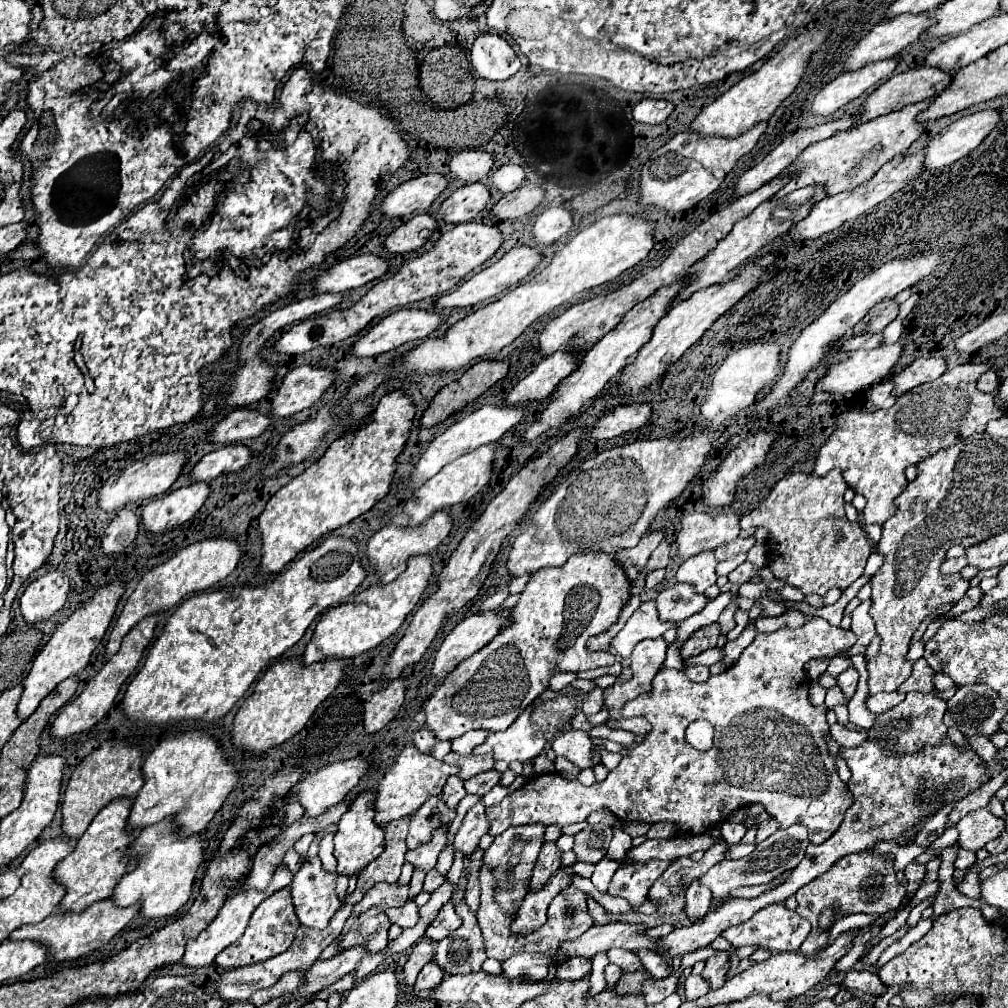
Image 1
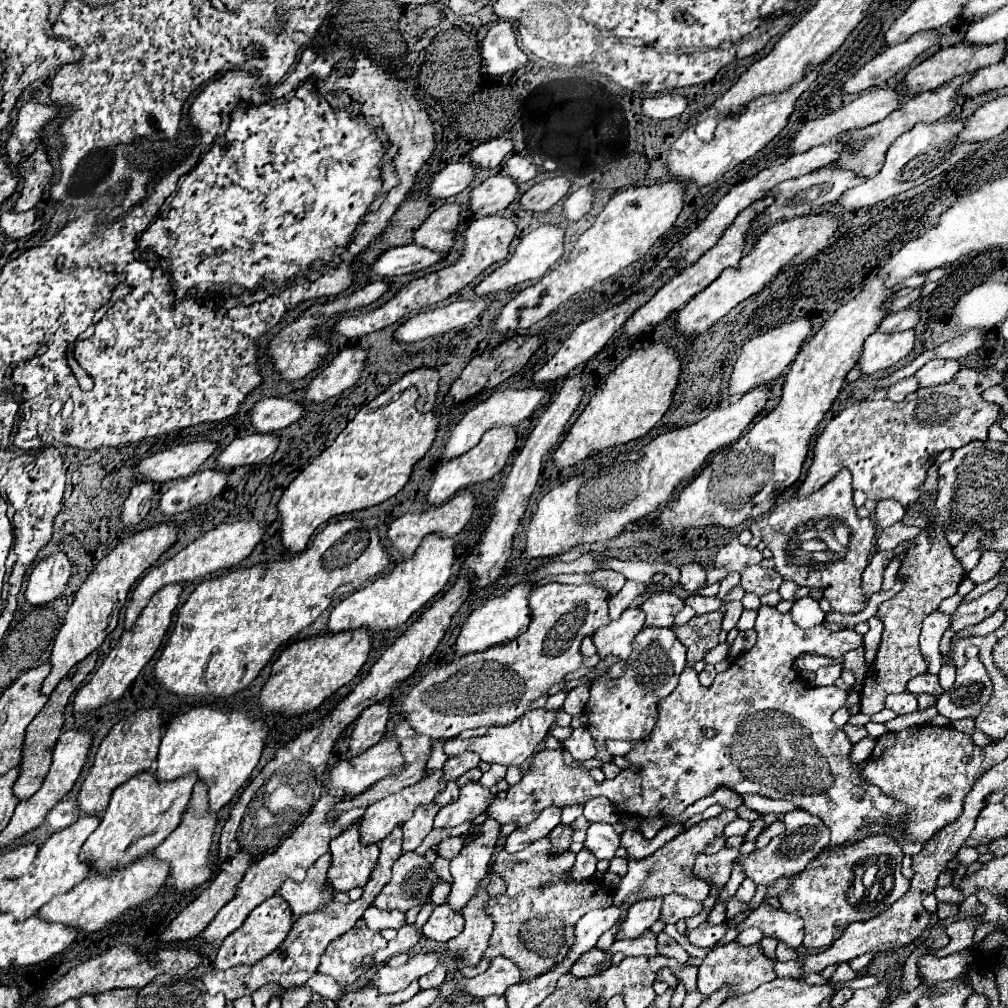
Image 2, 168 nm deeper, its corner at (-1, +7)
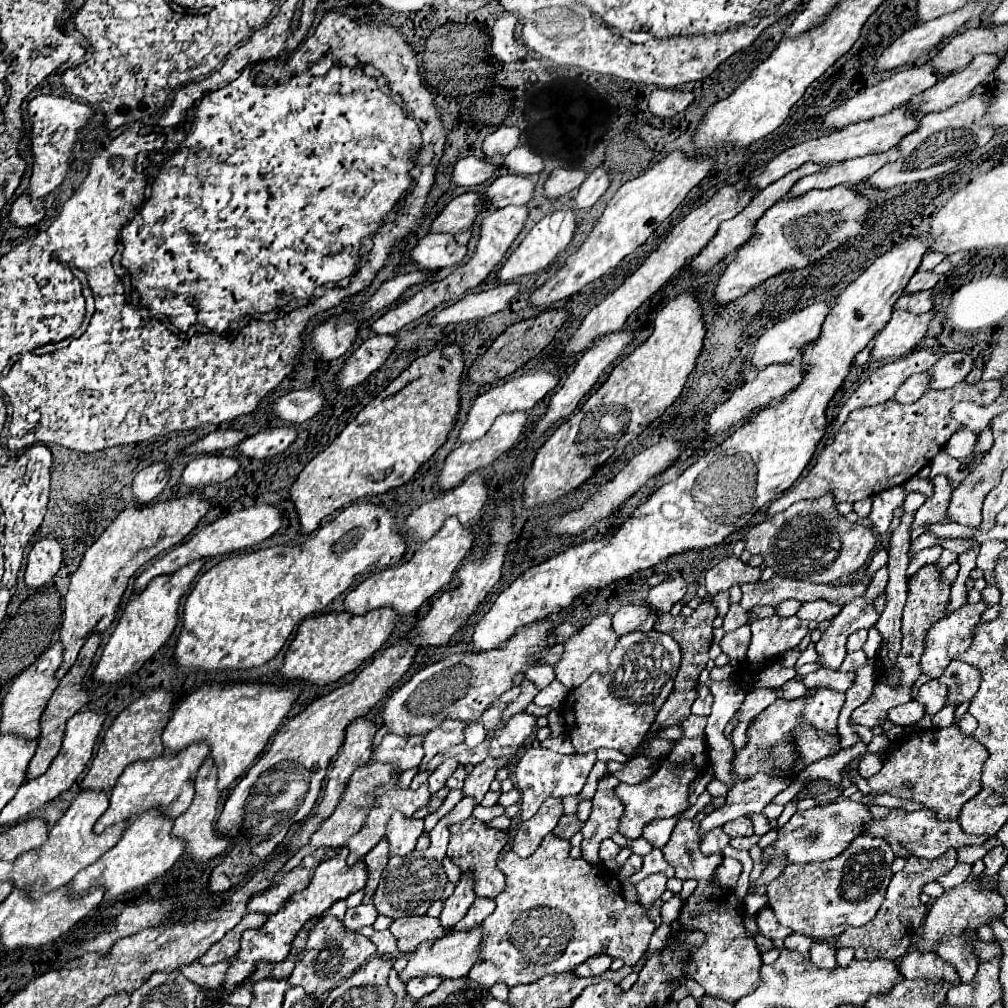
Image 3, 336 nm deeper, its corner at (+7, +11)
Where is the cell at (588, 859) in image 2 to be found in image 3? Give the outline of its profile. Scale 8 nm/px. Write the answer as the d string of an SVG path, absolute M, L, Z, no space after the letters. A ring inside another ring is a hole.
M606 774L600 778L598 782L598 790L594 796L594 808L590 818L586 820L586 824L582 826L582 858L590 864L598 864L600 856L598 856L598 846L604 838L610 838L616 830L618 830L618 820L622 818L624 806L622 802L612 794L614 786L618 784L614 774Z

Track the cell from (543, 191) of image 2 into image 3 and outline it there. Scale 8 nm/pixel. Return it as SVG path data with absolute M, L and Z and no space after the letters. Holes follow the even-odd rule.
M556 168L556 170L552 170L552 174L548 176L548 180L544 184L544 196L546 198L560 198L560 196L568 194L570 190L578 188L584 180L586 180L584 170Z

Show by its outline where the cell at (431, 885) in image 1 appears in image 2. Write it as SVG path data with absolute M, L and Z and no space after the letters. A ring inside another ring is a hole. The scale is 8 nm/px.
M438 880L438 884L434 886L432 902L434 902L434 904L444 904L446 898L448 898L448 892L450 892L450 886L448 886L444 880Z

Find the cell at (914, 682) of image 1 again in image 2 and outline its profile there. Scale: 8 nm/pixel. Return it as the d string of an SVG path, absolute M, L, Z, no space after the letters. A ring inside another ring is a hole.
M922 674L922 676L916 676L914 680L910 680L908 684L908 692L910 694L932 694L934 698L942 696L942 686L938 682L938 676L934 674Z

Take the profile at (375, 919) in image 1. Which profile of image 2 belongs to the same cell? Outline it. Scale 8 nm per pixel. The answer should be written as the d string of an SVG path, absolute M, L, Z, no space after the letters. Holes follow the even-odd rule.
M358 920L350 932L328 944L316 972L332 976L340 986L348 988L358 976L364 974L364 958L374 956L380 948L386 948L382 934L370 932L366 922Z

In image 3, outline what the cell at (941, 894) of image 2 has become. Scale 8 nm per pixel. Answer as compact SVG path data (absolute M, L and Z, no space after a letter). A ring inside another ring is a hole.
M957 862L950 872L938 877L936 881L943 887L944 890L948 890L964 882L964 880L967 880L971 871L971 864Z

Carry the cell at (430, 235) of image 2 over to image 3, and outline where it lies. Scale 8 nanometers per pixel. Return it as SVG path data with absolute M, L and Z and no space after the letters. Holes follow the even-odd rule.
M466 192L466 194L456 196L436 216L436 220L430 226L430 232L436 232L436 234L452 234L458 244L466 246L468 240L470 240L470 236L472 236L472 232L470 232L472 222L478 216L478 212L482 210L482 204L484 202L474 192Z

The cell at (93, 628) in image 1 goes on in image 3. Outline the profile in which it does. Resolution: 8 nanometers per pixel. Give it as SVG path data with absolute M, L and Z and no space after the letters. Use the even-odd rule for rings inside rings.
M190 494L180 500L162 502L156 506L136 508L130 504L120 516L112 522L106 532L84 552L80 568L72 574L70 588L66 592L64 622L60 626L60 644L64 648L62 664L56 672L60 680L70 666L76 662L80 648L84 646L90 634L104 632L116 618L120 598L128 586L128 580L138 568L156 558L162 550L176 546L184 536L188 536L200 518L208 512L208 502L200 494Z

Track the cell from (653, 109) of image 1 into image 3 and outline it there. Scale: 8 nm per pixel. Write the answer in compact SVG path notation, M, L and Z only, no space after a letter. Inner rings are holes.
M654 90L650 94L650 100L648 100L648 108L654 116L674 116L678 112L682 112L690 102L694 100L692 92L686 92L686 90Z

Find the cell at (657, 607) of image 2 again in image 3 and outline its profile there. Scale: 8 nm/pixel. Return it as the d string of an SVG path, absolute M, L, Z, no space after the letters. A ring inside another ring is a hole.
M628 604L622 606L614 616L612 616L612 628L616 630L618 636L626 634L626 632L634 632L634 630L644 630L650 632L652 626L658 620L658 612L654 612L654 608L650 606L640 606L640 604Z

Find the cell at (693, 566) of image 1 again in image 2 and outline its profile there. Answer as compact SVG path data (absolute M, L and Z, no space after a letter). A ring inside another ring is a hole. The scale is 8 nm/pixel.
M688 564L680 568L680 588L688 592L698 592L706 584L706 570L698 564Z

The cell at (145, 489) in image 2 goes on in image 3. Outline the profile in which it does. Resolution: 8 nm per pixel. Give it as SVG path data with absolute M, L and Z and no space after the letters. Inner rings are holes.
M162 462L152 464L136 474L134 484L132 484L132 494L138 504L148 504L164 490L166 478L162 474L168 474L168 466Z

